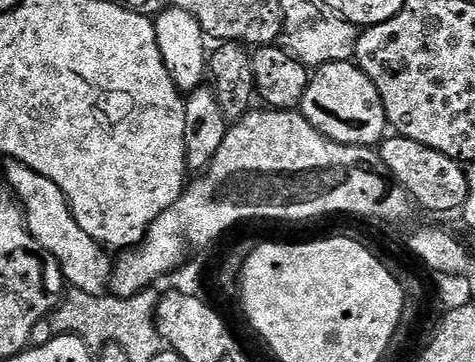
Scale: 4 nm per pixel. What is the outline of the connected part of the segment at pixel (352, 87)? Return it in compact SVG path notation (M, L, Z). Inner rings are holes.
M356 62L325 63L312 72L307 93L302 97L300 110L305 113L318 111L326 121L333 125L341 123L341 131L346 140L362 145L377 145L382 142L387 131L387 120L379 89L367 77L367 73Z

